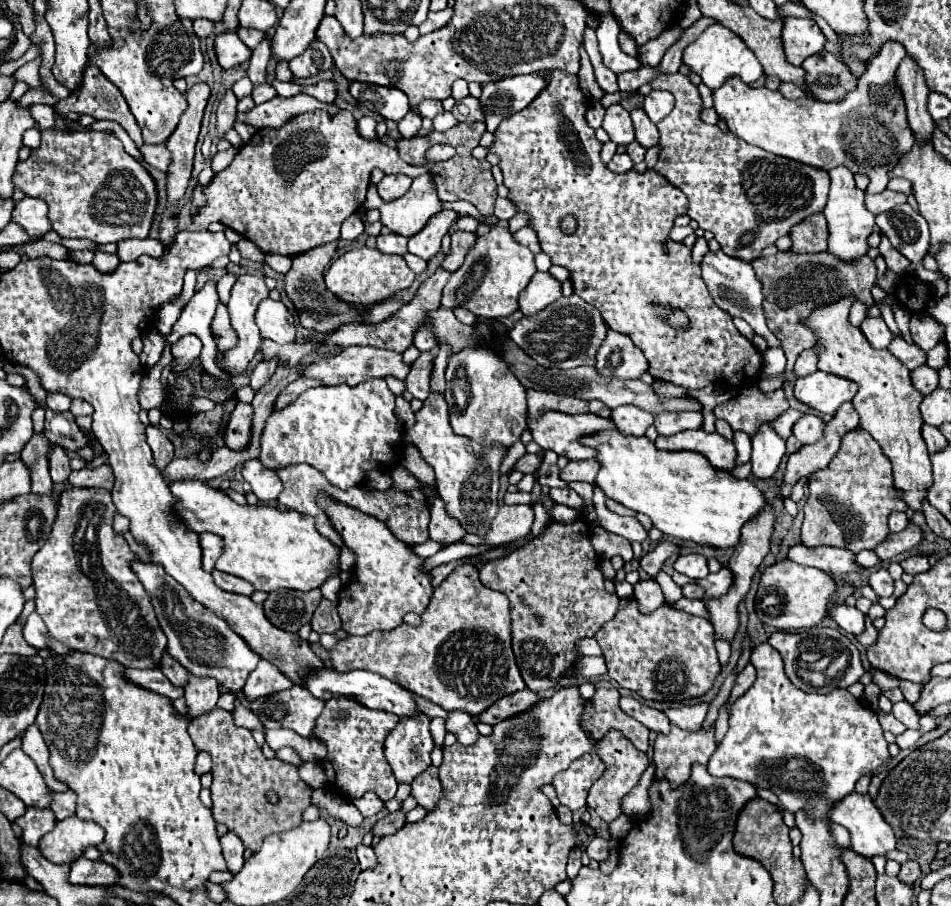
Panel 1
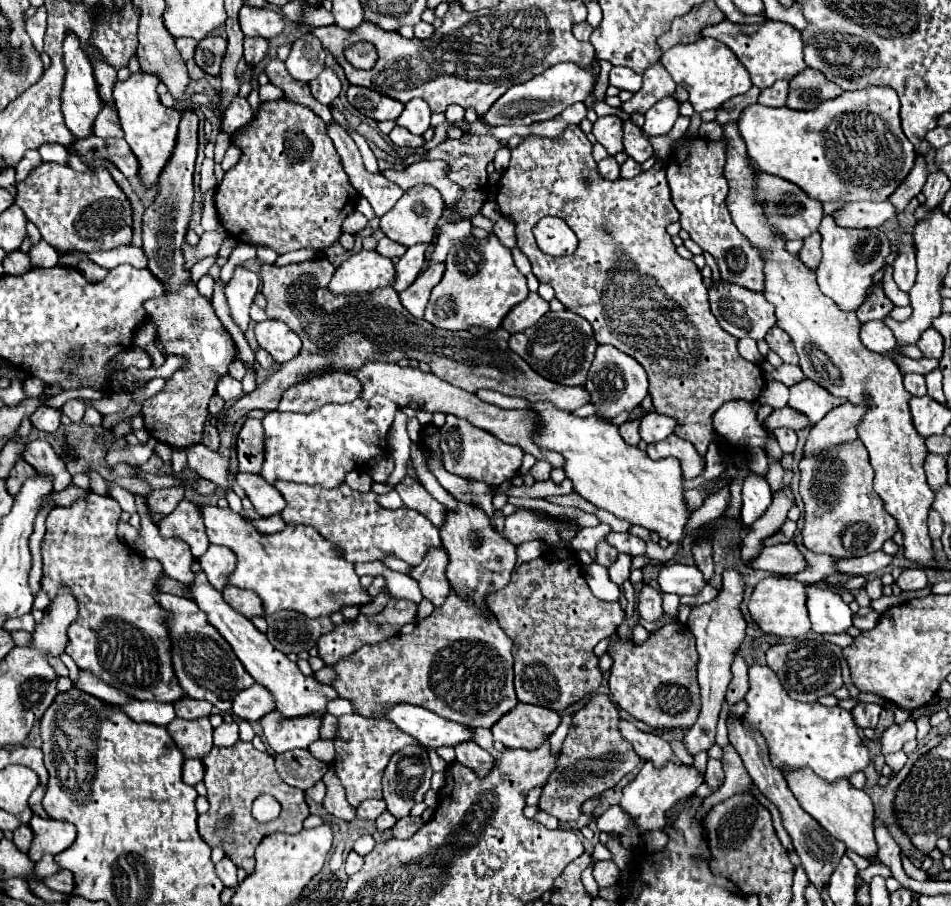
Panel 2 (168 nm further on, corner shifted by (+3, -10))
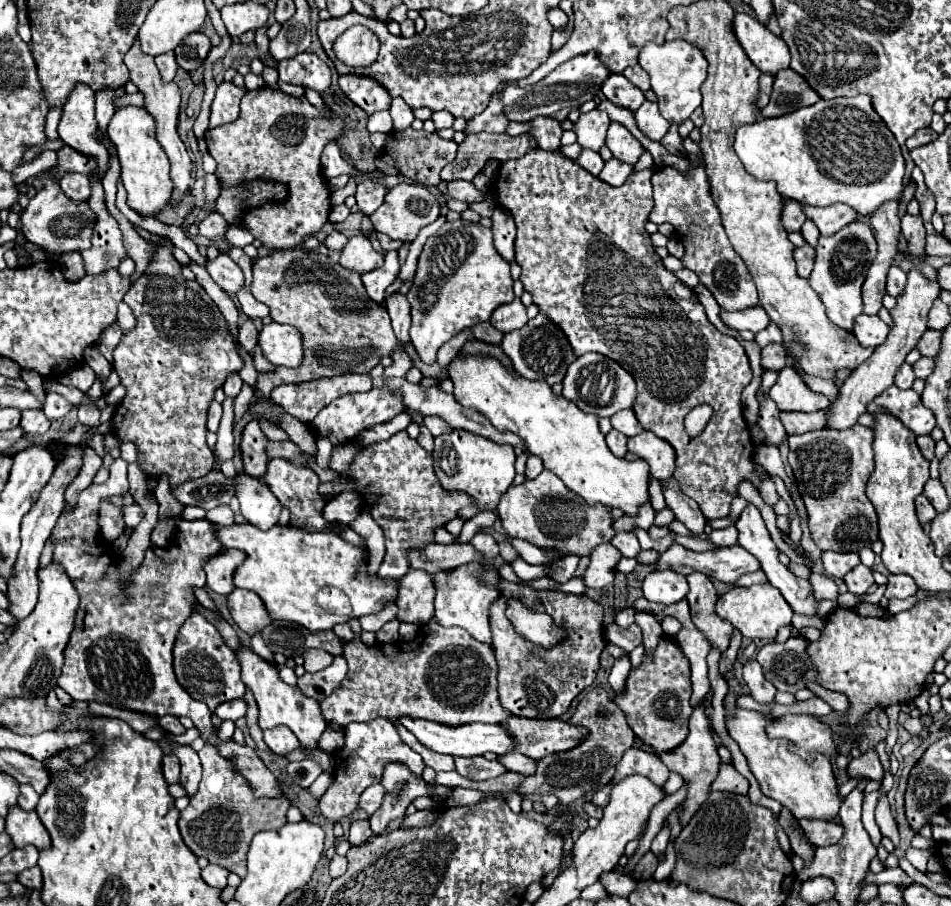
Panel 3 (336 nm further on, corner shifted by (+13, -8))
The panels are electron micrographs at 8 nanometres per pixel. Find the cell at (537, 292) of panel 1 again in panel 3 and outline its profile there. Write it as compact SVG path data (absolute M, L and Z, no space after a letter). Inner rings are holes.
M514 299L512 303L506 303L502 307L498 307L492 317L490 317L490 323L502 331L502 333L508 333L508 331L514 331L514 329L520 329L528 323L528 313L526 313L526 305L520 301L520 299Z

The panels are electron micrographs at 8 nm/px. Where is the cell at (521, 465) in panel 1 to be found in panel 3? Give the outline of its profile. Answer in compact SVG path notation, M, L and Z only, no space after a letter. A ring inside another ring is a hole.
M530 455L528 457L528 461L526 461L526 479L534 479L534 477L538 477L540 473L542 473L542 461L538 459L538 457L534 457L534 455Z

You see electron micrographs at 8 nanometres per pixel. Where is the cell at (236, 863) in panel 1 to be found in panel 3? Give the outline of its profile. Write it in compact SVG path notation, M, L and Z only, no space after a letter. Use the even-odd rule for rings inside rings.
M208 865L202 869L202 879L212 885L212 887L218 887L218 889L224 889L226 887L226 877L228 877L228 869L222 869L220 865Z

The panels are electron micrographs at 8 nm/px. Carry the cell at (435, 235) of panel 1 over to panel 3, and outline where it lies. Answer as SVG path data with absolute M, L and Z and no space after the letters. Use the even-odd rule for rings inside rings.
M388 251L382 267L378 267L378 269L362 275L364 287L366 287L368 295L370 295L374 301L380 301L380 303L382 303L386 289L398 279L398 273L400 273L398 251Z

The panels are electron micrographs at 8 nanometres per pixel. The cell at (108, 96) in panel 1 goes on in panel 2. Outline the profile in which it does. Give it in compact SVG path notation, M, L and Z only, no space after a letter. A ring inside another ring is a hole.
M92 63L92 67L94 67L94 75L96 75L96 83L98 83L98 91L100 91L102 101L114 105L112 89L114 89L118 71L114 67L108 67L106 63Z

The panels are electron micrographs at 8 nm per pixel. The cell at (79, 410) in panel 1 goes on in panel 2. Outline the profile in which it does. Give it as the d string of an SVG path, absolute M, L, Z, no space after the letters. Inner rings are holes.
M70 399L62 405L62 413L70 419L70 421L80 421L84 417L84 403L80 399Z

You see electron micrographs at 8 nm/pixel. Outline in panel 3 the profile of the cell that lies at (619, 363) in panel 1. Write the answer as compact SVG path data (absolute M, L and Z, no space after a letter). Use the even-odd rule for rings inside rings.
M586 353L578 357L566 371L564 377L564 399L576 403L584 413L594 413L598 417L612 417L614 413L632 407L636 399L636 383L634 377L622 369L616 361L600 355L600 353Z

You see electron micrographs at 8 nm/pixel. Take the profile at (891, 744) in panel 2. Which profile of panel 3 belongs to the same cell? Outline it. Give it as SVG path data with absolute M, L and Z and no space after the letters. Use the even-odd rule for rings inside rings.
M872 747L872 749L864 751L858 759L852 759L848 765L848 775L850 777L866 777L866 779L874 779L874 781L882 783L884 771L882 771L882 763L880 763L876 749Z

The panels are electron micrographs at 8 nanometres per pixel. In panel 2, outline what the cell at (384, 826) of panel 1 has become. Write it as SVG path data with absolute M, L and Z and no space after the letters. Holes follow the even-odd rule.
M408 815L408 817L396 821L396 825L392 827L392 835L394 835L394 837L400 837L400 839L408 839L408 837L412 837L416 831L420 831L422 825L424 825L422 817L412 817L412 815Z

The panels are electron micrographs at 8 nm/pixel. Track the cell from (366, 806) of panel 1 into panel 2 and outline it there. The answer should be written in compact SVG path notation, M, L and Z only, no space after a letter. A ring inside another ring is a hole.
M368 799L360 805L360 809L356 811L356 815L360 819L376 819L378 815L382 815L386 811L386 803L382 799Z

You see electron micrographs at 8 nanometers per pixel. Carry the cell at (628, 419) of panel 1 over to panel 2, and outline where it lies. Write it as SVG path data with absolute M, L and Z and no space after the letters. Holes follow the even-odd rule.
M626 421L620 427L620 437L628 443L628 445L638 445L640 441L640 433L638 433L638 421Z

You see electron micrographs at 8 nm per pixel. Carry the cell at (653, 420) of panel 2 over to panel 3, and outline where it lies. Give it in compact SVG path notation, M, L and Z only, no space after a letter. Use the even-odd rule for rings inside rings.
M624 409L624 411L618 411L614 417L612 417L612 427L620 433L624 433L626 437L634 437L638 433L642 433L642 425L638 423L636 419L636 413L632 409Z

